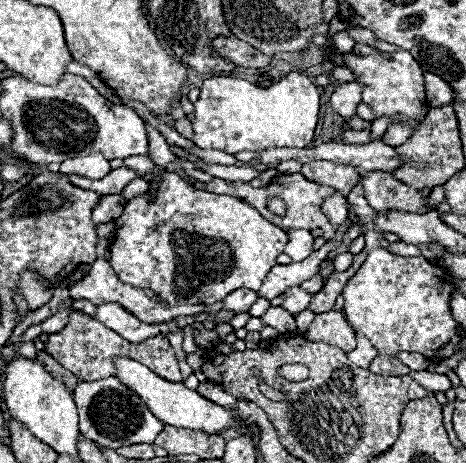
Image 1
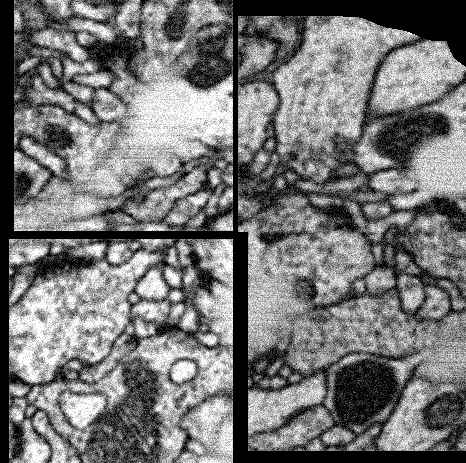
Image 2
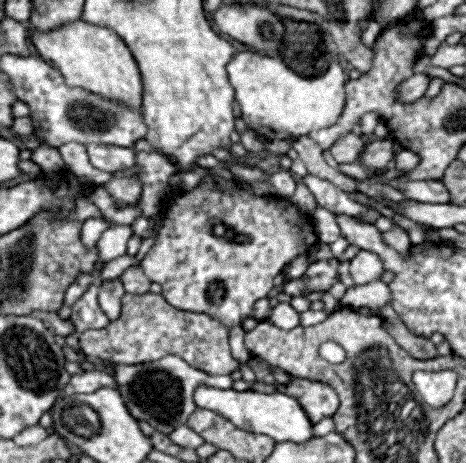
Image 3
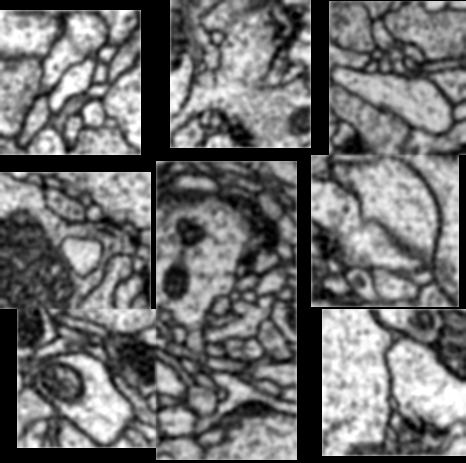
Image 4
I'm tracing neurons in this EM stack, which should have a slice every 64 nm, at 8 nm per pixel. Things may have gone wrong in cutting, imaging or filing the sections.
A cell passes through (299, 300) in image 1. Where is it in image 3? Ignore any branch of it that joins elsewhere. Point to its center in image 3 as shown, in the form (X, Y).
(372, 295)

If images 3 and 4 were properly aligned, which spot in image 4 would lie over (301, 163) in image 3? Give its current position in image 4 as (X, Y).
(270, 165)

